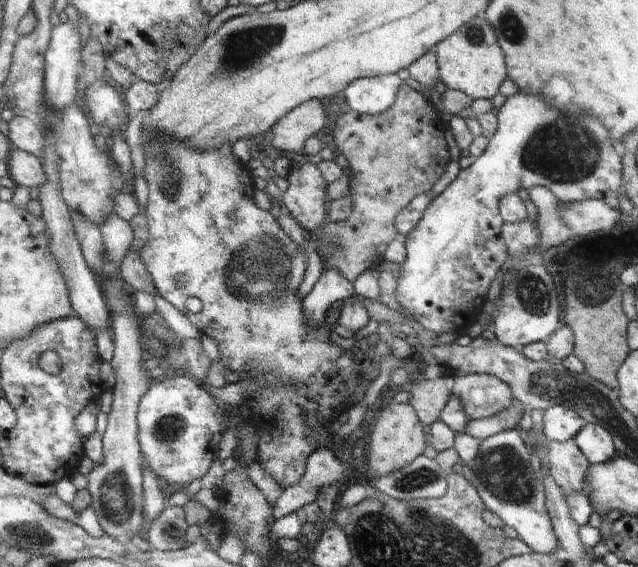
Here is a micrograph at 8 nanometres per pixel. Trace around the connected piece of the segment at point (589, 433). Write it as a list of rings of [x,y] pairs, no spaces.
[[[601,424],[585,425],[574,440],[590,464],[606,462],[615,455],[612,435]]]

